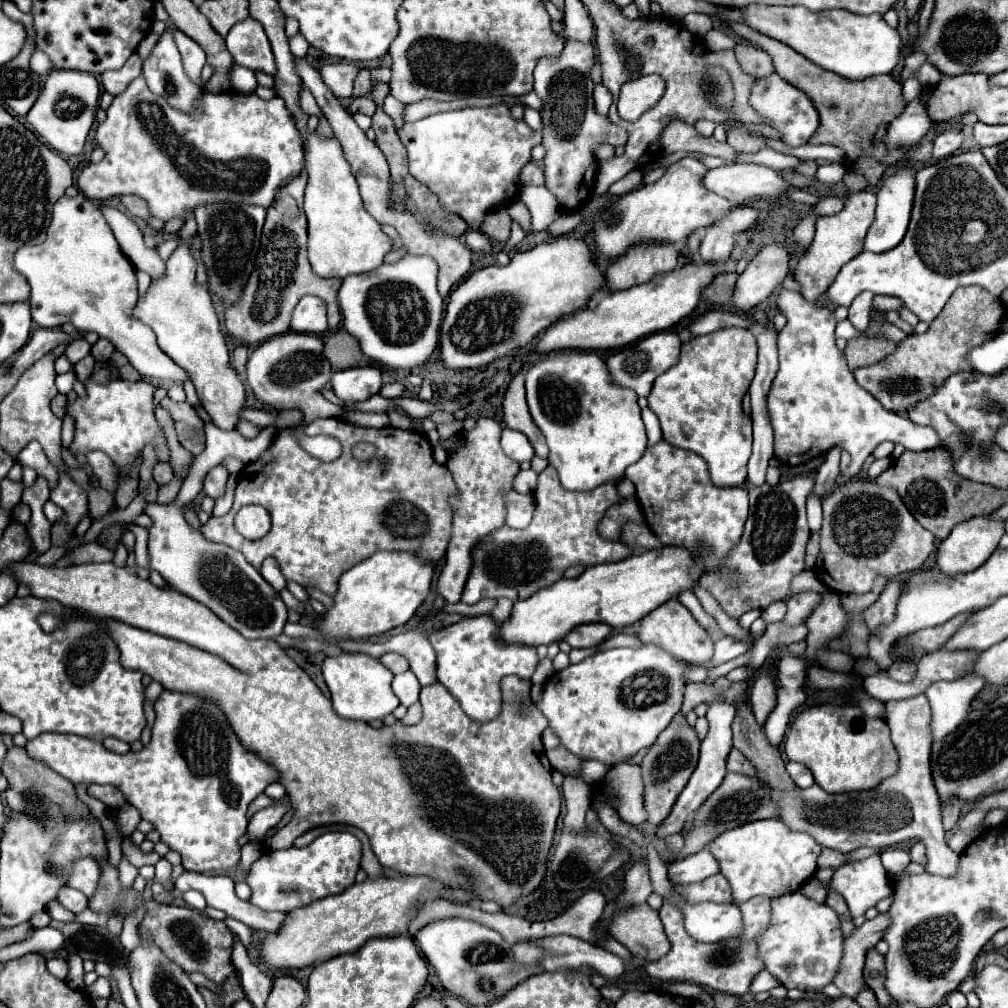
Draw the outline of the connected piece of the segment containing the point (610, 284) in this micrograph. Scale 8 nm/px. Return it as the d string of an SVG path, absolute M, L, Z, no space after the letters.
M642 244L636 246L632 250L628 250L620 262L612 262L610 268L606 270L606 286L602 290L602 294L606 292L618 292L618 290L628 290L632 286L650 282L656 274L666 274L670 270L674 270L678 264L678 250L672 244L660 244L660 246L650 246L650 244Z

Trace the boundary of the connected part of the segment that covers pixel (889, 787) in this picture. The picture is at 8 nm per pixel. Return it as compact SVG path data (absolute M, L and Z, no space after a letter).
M924 694L906 700L890 700L886 704L886 722L892 730L892 742L900 756L898 772L892 778L884 780L878 788L868 792L826 794L816 784L806 790L794 792L772 790L772 800L778 802L780 808L780 820L786 822L792 830L808 832L820 846L844 854L862 846L888 848L900 844L902 840L920 840L930 854L930 874L954 874L958 854L954 854L944 840L940 798L930 774L930 720L932 712Z

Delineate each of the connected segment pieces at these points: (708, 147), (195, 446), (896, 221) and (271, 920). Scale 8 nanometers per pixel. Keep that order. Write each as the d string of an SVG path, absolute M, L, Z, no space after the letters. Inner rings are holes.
M670 122L668 128L662 134L662 150L666 154L672 152L700 152L700 154L708 154L708 156L718 156L726 162L736 162L738 160L738 152L732 150L732 146L728 142L718 142L714 138L702 138L700 134L696 134L694 126L684 124L684 122Z
M164 398L162 408L166 408L174 420L174 430L178 434L178 442L198 456L204 450L204 430L202 430L202 420L194 412L194 408L188 402L172 402L170 398Z
M902 168L894 176L886 178L884 186L878 190L878 206L876 206L876 220L870 226L866 238L864 238L864 250L870 252L886 252L896 248L908 228L910 222L910 210L912 210L912 198L914 198L914 168Z
M182 872L176 882L176 890L188 892L188 890L198 890L204 894L208 906L224 910L228 916L244 922L250 928L264 930L268 934L278 932L282 920L286 914L282 912L264 912L250 902L240 900L234 894L234 882L226 876L204 876L198 872Z

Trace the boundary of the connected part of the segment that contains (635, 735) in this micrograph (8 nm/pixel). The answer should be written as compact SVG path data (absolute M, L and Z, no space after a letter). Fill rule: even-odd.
M656 644L596 652L594 656L584 658L580 664L570 664L566 670L552 674L552 678L548 678L544 686L544 694L538 702L538 708L548 718L550 728L558 734L560 744L564 748L584 760L600 760L606 766L614 766L618 762L624 762L638 750L652 746L658 734L680 712L684 688L688 684L684 672L688 668L692 668L692 664L672 658Z

